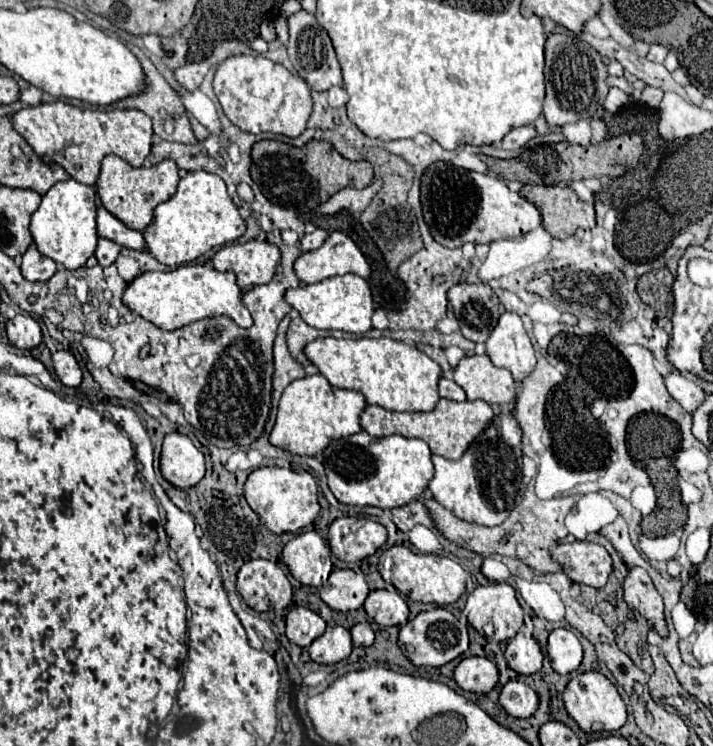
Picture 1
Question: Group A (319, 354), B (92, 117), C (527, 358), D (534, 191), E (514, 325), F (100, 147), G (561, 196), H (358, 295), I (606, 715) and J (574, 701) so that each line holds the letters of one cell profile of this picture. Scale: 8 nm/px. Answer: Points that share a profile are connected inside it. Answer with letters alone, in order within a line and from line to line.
A
B F
C E
D G
H
I J

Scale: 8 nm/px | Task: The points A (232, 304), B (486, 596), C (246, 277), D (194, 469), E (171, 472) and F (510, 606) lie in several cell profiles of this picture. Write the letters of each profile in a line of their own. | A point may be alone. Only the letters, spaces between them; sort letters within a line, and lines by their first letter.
A
B F
C
D E

